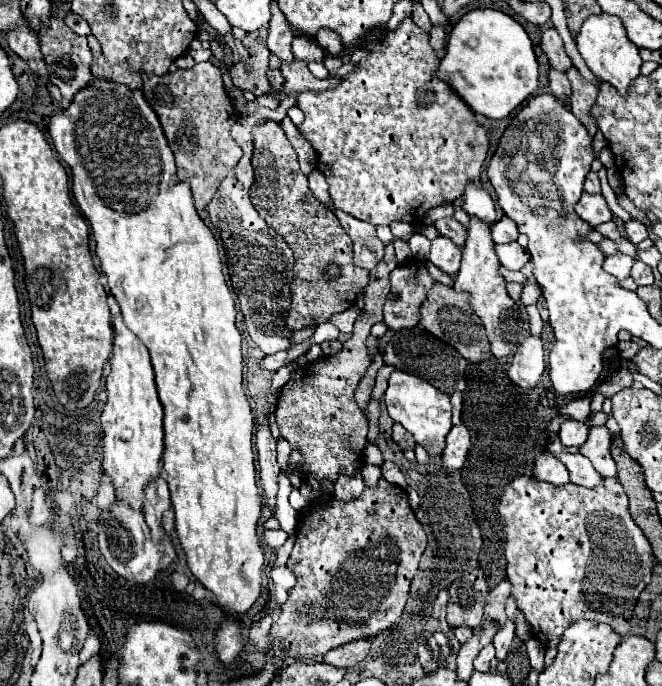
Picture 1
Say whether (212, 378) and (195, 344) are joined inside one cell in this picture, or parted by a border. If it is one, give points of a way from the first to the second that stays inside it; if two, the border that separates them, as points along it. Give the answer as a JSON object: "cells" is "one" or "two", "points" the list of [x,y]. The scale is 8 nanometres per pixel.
{"cells":"one","points":[[198,361]]}

